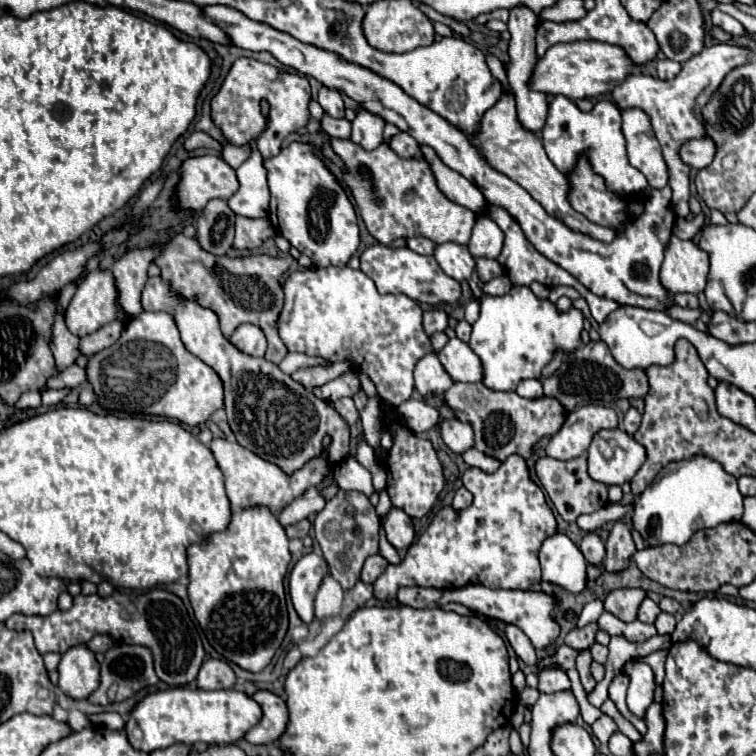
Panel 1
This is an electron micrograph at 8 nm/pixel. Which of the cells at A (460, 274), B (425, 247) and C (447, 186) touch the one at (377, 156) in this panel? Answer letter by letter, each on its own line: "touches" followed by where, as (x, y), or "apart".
A: touches (451, 241)
B: touches (424, 236)
C: touches (443, 192)

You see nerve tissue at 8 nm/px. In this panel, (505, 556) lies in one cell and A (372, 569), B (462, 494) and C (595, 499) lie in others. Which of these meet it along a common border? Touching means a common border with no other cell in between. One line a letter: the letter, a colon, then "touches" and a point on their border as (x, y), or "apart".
A: touches (380, 573)
B: touches (468, 505)
C: touches (542, 490)

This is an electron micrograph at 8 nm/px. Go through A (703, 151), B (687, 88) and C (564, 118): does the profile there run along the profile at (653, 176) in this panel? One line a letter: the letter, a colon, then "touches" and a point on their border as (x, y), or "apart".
A: apart
B: touches (655, 137)
C: touches (627, 154)

